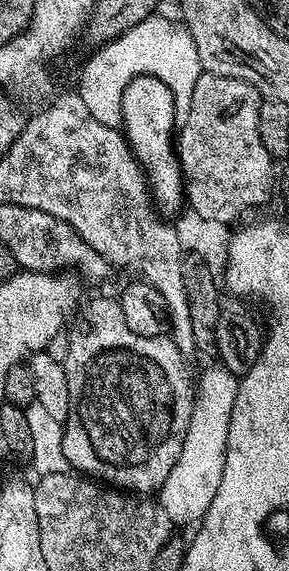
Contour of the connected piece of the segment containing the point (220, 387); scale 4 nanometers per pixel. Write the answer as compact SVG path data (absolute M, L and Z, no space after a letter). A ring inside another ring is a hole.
M220 366L207 369L198 380L196 377L191 418L193 424L197 426L191 426L187 430L189 456L179 456L177 459L181 463L181 472L171 472L171 475L173 475L173 488L161 488L159 490L159 503L171 506L171 510L167 510L165 513L169 521L175 526L189 523L192 525L195 518L202 515L203 496L201 500L201 484L216 485L217 477L223 474L225 434L227 425L231 422L231 410L235 406L238 383L238 377ZM207 422L210 423L209 432L205 428L197 428L199 424Z

